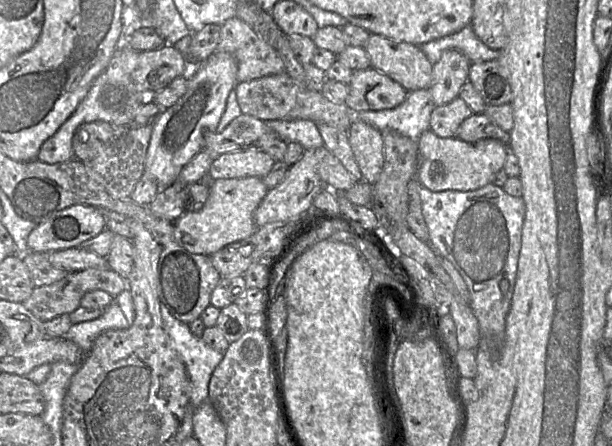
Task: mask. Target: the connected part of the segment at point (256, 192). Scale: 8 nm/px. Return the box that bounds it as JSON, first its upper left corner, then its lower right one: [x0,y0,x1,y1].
[174,177,269,255]

